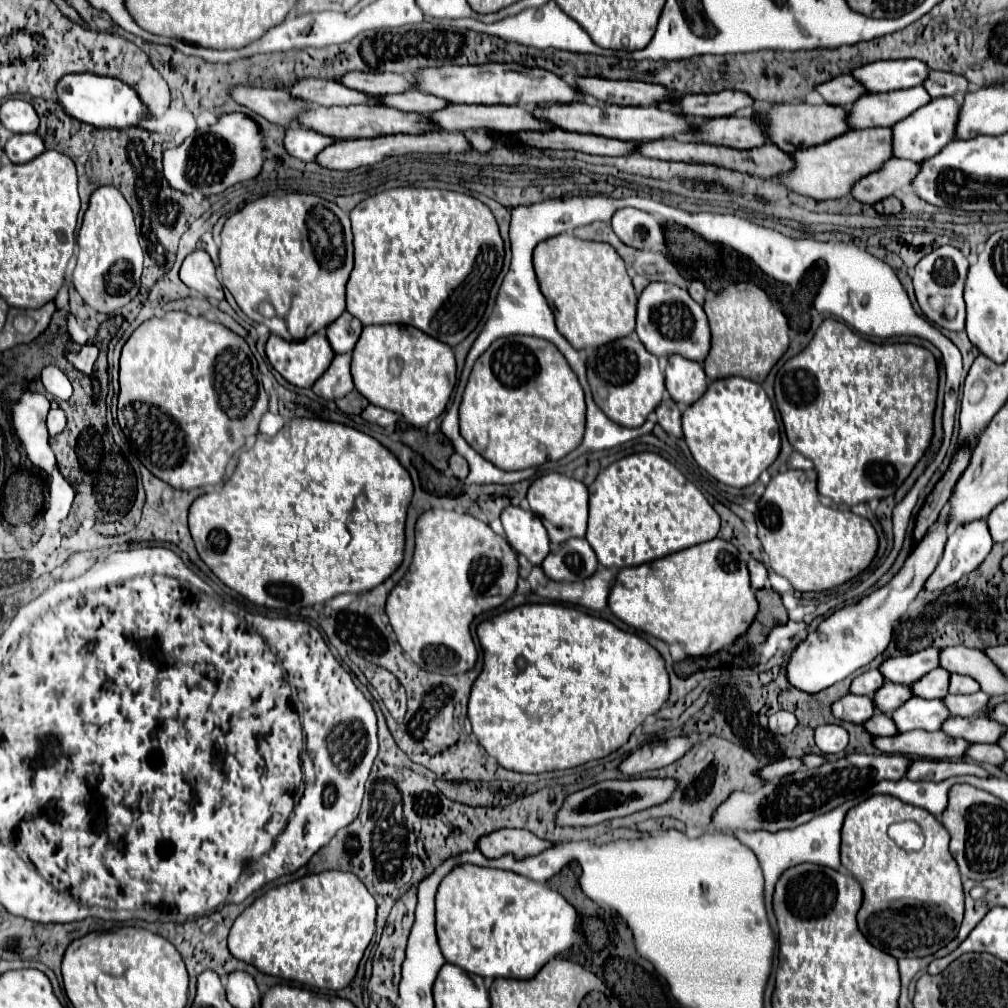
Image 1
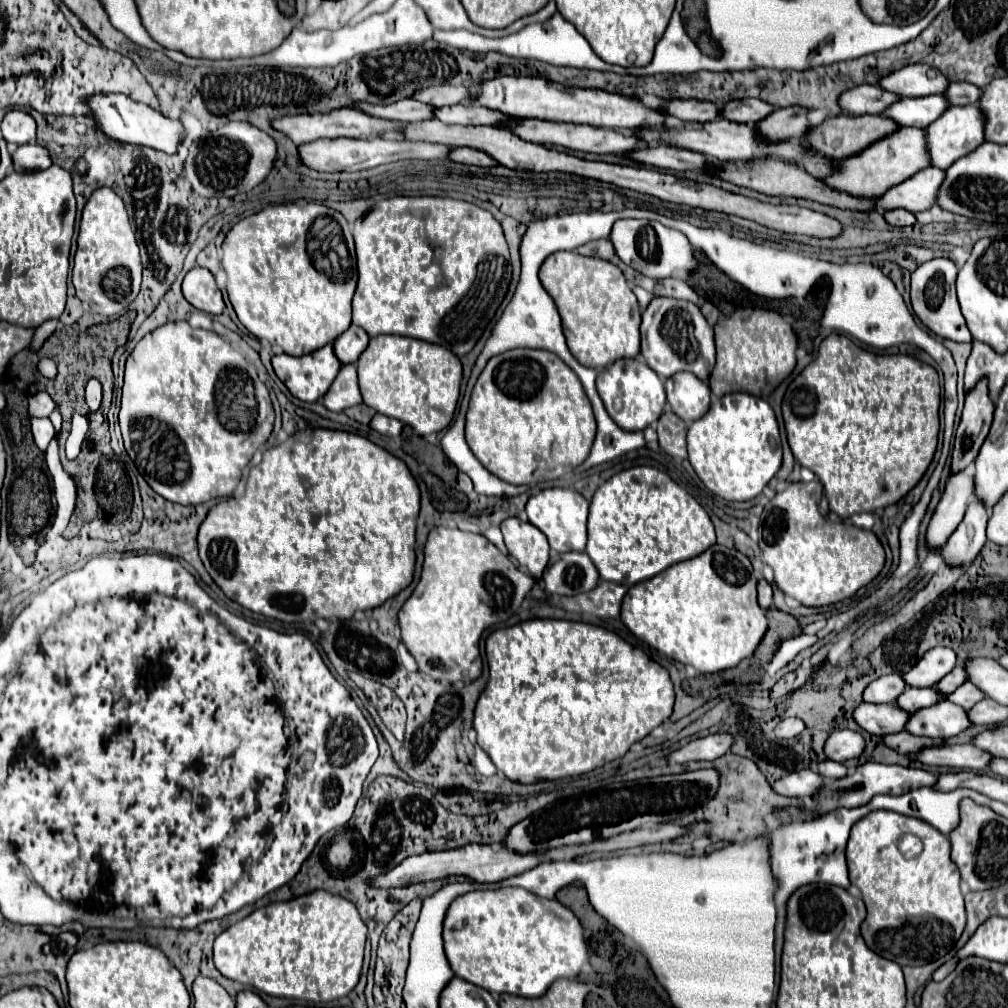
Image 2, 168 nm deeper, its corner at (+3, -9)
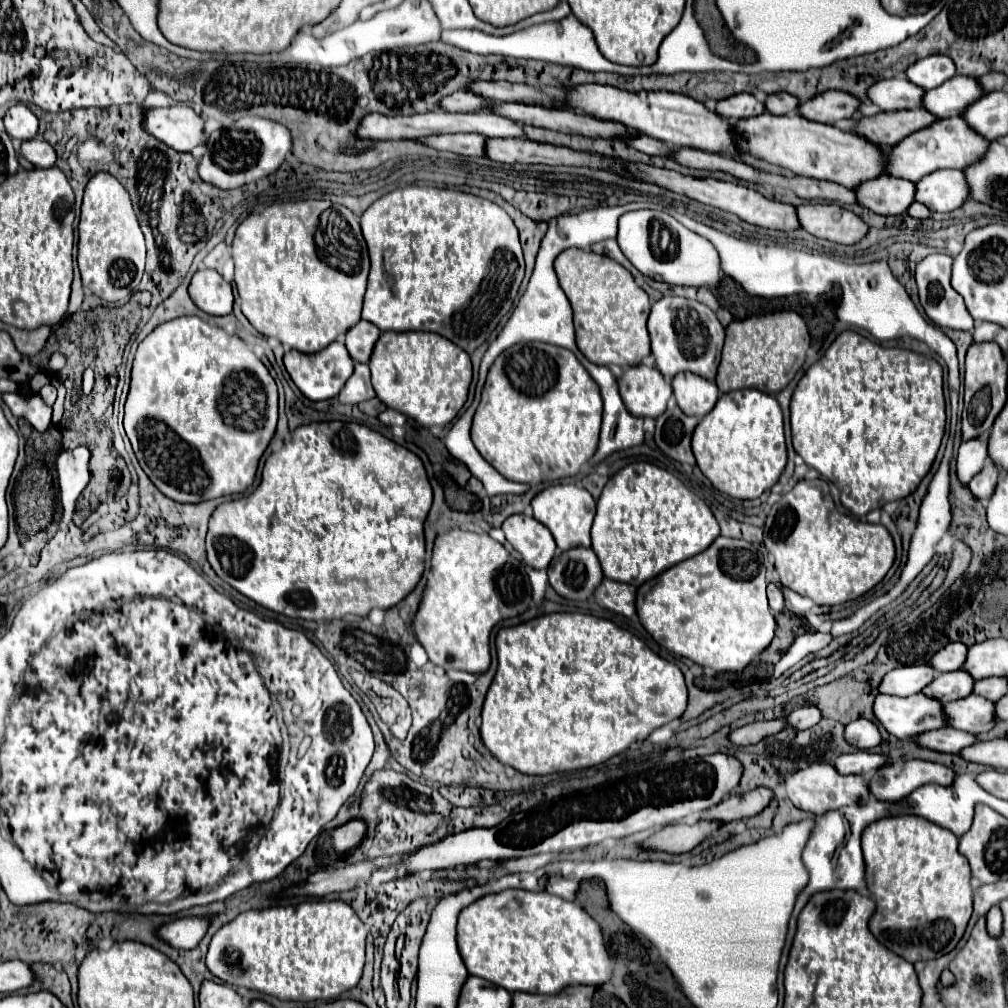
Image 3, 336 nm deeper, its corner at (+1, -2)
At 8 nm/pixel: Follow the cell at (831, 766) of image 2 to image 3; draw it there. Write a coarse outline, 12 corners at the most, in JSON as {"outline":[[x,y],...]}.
{"outline":[[856,751],[840,755],[834,767],[840,775],[872,775],[886,759]]}

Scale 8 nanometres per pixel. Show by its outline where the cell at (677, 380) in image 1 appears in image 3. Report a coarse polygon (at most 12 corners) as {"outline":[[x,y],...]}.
{"outline":[[690,371],[672,379],[678,407],[704,417],[716,405],[716,383]]}

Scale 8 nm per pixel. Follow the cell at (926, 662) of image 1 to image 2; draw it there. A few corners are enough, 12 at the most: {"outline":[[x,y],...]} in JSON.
{"outline":[[932,648],[904,680],[938,684],[956,666],[954,650]]}

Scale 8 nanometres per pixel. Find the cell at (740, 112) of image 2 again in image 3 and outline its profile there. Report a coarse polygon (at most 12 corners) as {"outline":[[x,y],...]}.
{"outline":[[790,93],[768,95],[772,115],[796,113],[800,101]]}

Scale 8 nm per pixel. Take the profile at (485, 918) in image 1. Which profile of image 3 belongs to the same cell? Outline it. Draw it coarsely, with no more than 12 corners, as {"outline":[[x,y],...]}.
{"outline":[[506,889],[458,915],[470,975],[558,993],[612,975],[574,901]]}

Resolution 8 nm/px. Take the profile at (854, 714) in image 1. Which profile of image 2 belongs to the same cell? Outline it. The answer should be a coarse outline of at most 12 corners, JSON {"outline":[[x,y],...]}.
{"outline":[[862,702],[854,720],[866,732],[902,732],[910,712],[898,704]]}

